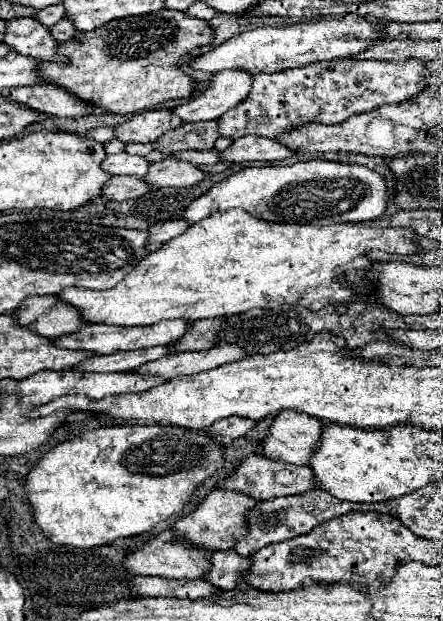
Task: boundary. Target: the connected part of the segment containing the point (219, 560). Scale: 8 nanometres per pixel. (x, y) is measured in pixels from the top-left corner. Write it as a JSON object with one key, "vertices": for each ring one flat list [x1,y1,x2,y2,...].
{"vertices":[[214,550,210,556,210,568,204,574,204,580,210,582,218,590,230,590,244,582,242,572,248,570,250,560,246,556,236,554,234,550]]}

